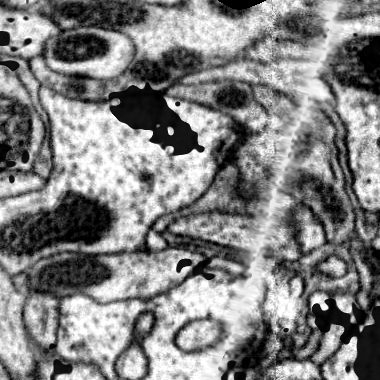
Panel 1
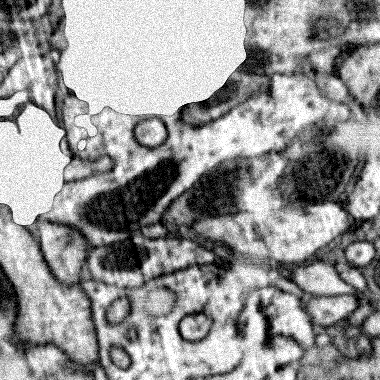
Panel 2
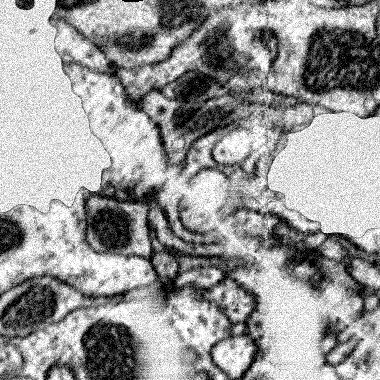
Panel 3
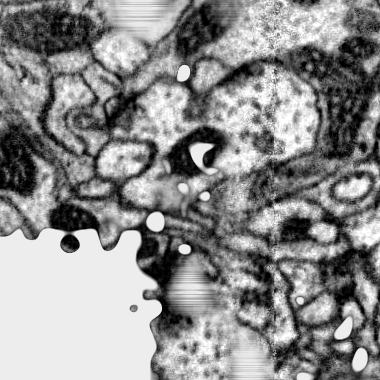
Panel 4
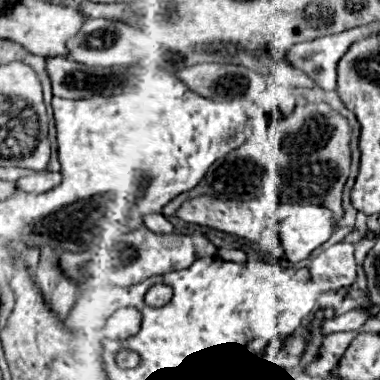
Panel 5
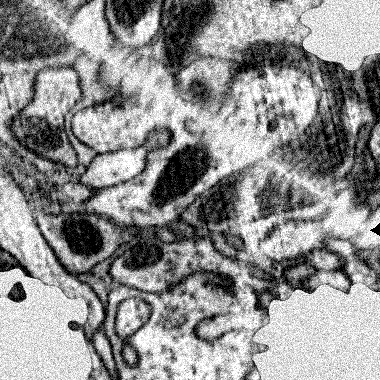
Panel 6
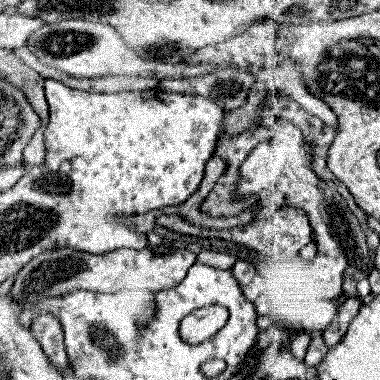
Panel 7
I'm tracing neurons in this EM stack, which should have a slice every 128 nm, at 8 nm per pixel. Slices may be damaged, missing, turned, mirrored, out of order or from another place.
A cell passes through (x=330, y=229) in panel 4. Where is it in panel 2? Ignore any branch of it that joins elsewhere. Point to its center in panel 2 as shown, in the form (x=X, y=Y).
(x=351, y=274)

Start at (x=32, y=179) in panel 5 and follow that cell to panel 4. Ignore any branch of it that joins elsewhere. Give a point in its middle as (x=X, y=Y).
(x=117, y=161)

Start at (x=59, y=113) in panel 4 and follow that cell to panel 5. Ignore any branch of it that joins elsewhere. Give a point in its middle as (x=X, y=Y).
(x=8, y=108)

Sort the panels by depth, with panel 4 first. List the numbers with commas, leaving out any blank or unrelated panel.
4, 6, 2, 5, 1, 7, 3

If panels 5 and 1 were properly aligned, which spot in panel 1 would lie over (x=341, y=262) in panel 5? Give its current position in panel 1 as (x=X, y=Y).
(x=342, y=260)

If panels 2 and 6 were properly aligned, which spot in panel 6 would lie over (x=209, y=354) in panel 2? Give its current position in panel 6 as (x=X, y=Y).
(x=216, y=359)

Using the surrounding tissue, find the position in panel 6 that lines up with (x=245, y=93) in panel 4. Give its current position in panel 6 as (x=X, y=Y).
(x=238, y=88)

